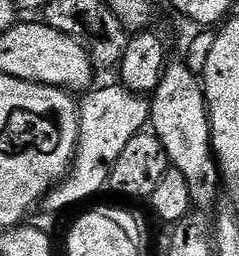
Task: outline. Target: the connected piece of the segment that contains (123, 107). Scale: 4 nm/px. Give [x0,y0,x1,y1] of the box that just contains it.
[43,83,150,213]

